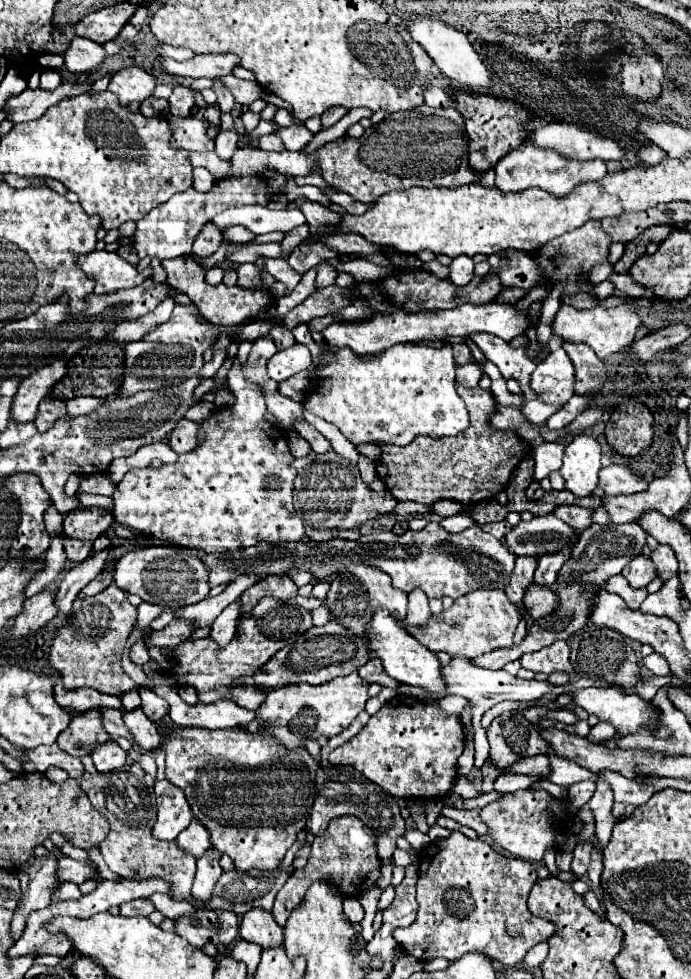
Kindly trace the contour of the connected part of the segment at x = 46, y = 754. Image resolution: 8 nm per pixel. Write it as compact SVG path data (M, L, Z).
M50 745L50 747L36 747L32 751L26 751L26 759L22 761L24 771L40 771L44 773L48 767L60 767L64 771L68 771L68 775L76 781L80 781L84 777L84 765L80 759L60 751L58 745Z

